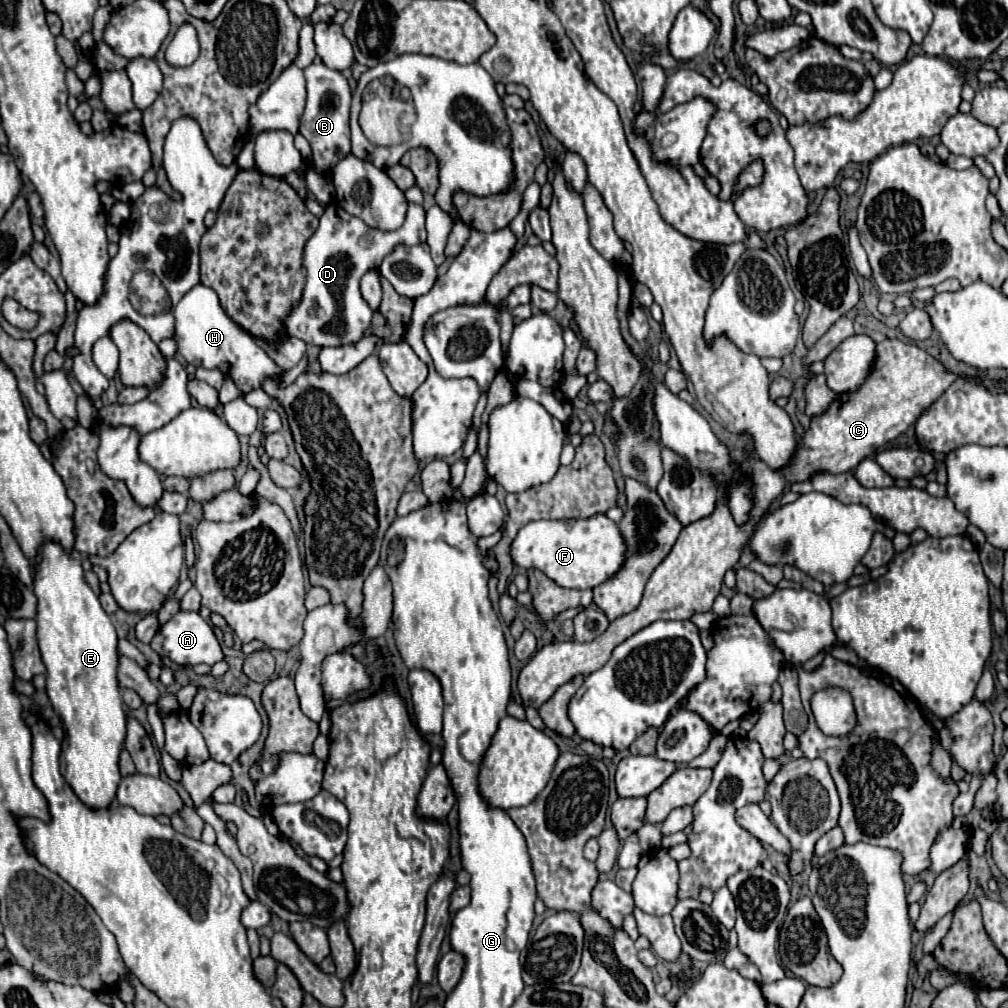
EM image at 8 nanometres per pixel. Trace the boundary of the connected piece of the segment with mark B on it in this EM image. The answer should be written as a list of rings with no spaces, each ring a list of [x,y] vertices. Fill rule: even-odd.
[[[311,63],[303,69],[307,81],[307,105],[301,117],[299,133],[311,143],[315,169],[323,175],[329,175],[335,163],[351,153],[349,141],[349,105],[351,105],[351,89],[347,79],[323,63]]]

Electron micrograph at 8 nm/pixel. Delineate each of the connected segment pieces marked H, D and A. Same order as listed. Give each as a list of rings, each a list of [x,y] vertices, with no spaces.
[[[195,285],[175,307],[175,341],[179,353],[187,359],[187,363],[195,367],[221,369],[225,377],[231,377],[241,393],[247,393],[261,385],[267,377],[281,377],[283,369],[279,369],[269,355],[247,335],[241,327],[237,327],[229,315],[219,305],[217,293],[211,287]]]
[[[337,203],[325,207],[323,217],[319,219],[315,235],[305,245],[303,263],[307,267],[307,283],[301,293],[301,299],[283,321],[283,329],[291,337],[299,337],[305,343],[319,347],[337,347],[355,343],[363,337],[365,329],[371,325],[373,311],[359,293],[361,277],[377,269],[387,253],[395,245],[419,245],[425,241],[425,211],[417,203],[409,203],[405,223],[397,231],[371,231],[377,233],[377,239],[369,239],[369,227],[355,215],[343,211]]]
[[[179,611],[167,623],[163,623],[151,641],[151,649],[155,653],[159,653],[161,657],[167,657],[179,665],[197,665],[197,663],[215,665],[217,661],[223,659],[221,645],[215,637],[211,625],[199,613],[193,613],[193,611],[189,611],[189,613]]]

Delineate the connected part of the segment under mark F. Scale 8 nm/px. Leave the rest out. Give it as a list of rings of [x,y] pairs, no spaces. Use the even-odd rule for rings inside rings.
[[[593,515],[589,519],[565,521],[531,521],[519,529],[513,545],[513,563],[523,569],[539,569],[561,587],[593,589],[615,575],[623,563],[625,543],[607,515]]]

